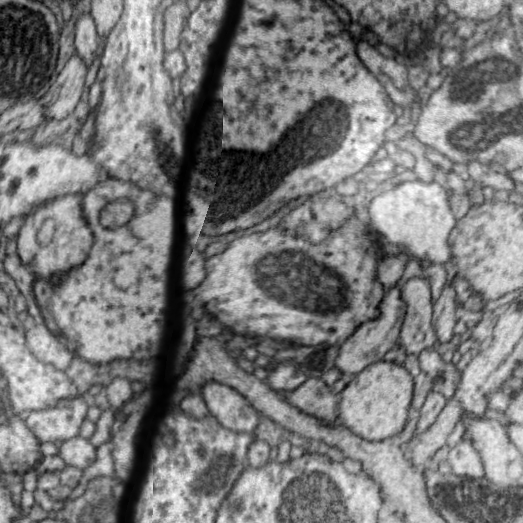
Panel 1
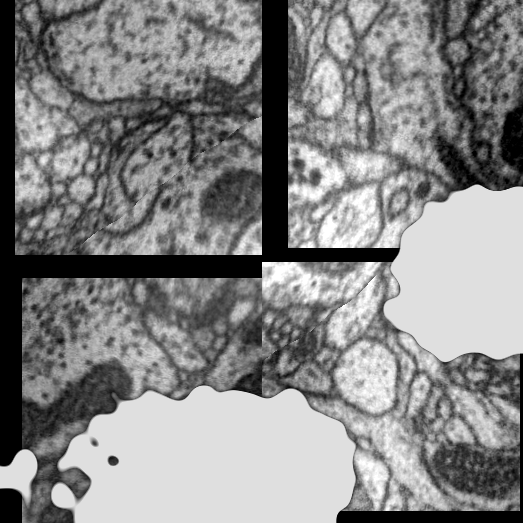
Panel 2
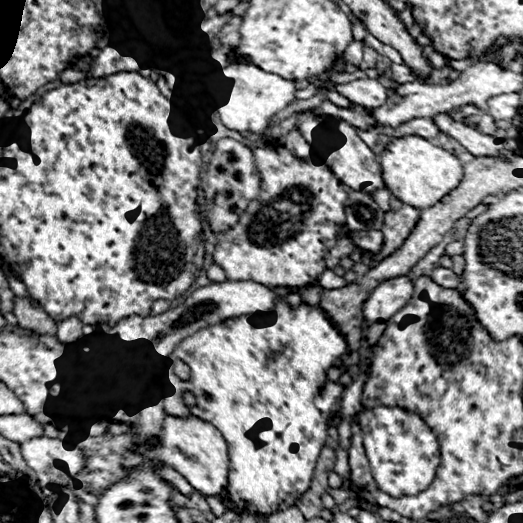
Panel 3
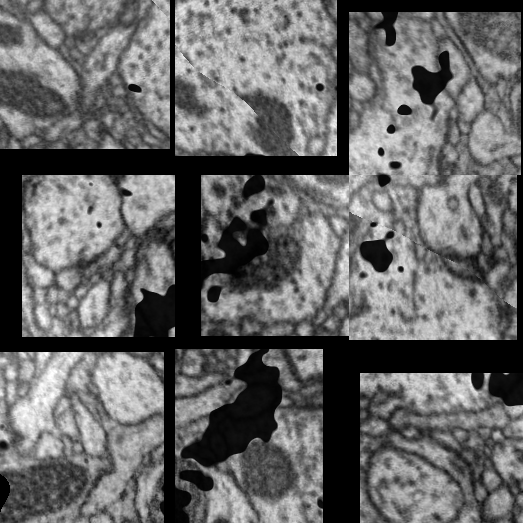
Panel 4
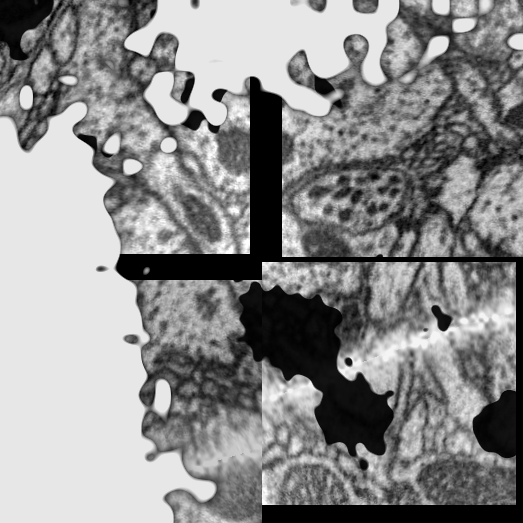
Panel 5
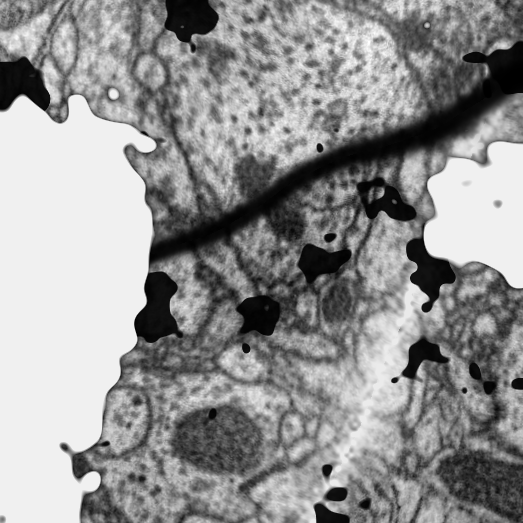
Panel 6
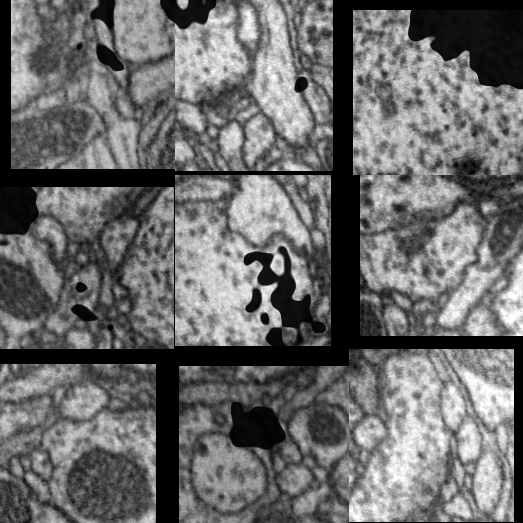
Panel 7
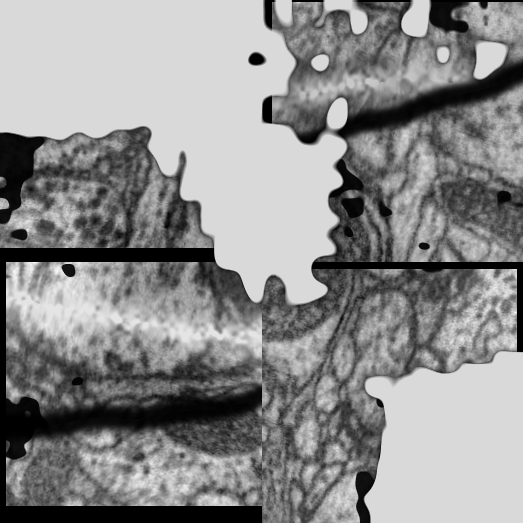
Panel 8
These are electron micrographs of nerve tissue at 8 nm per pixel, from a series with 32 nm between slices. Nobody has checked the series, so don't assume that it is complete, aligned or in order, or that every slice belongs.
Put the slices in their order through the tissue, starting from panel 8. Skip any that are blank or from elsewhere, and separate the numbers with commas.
8, 7, 6, 5, 4, 3, 2, 1

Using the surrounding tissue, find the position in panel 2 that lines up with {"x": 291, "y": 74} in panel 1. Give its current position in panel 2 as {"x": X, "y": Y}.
{"x": 72, "y": 336}

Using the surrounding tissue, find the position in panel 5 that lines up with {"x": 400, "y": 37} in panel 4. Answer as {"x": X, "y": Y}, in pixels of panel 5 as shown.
{"x": 109, "y": 10}

